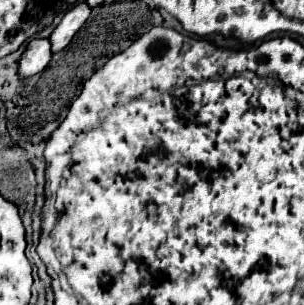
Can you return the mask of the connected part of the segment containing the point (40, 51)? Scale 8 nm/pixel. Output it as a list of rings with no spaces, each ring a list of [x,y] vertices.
[[[41,38],[41,40],[31,40],[21,56],[19,62],[19,74],[23,78],[33,76],[37,72],[41,72],[51,60],[51,42],[49,38]]]

